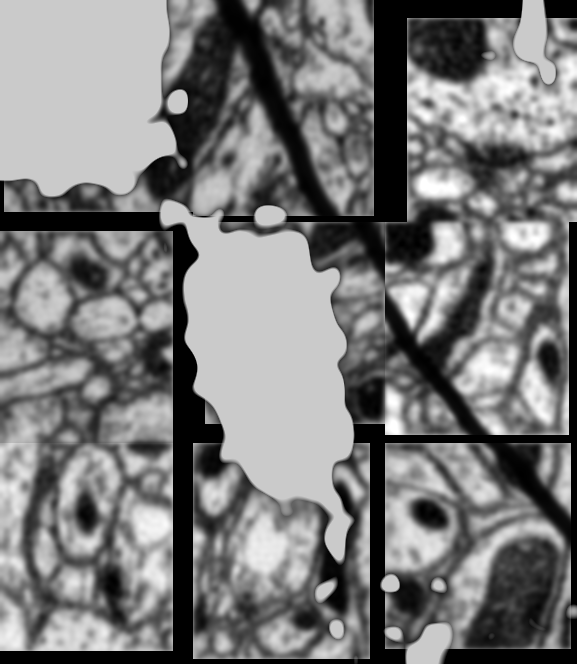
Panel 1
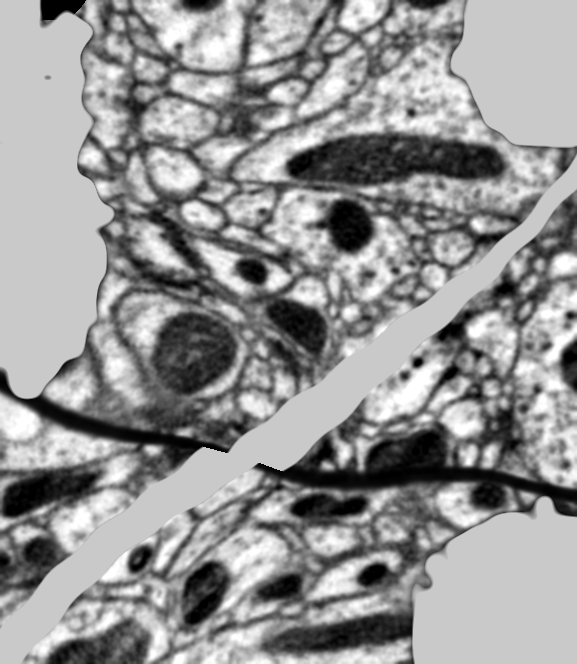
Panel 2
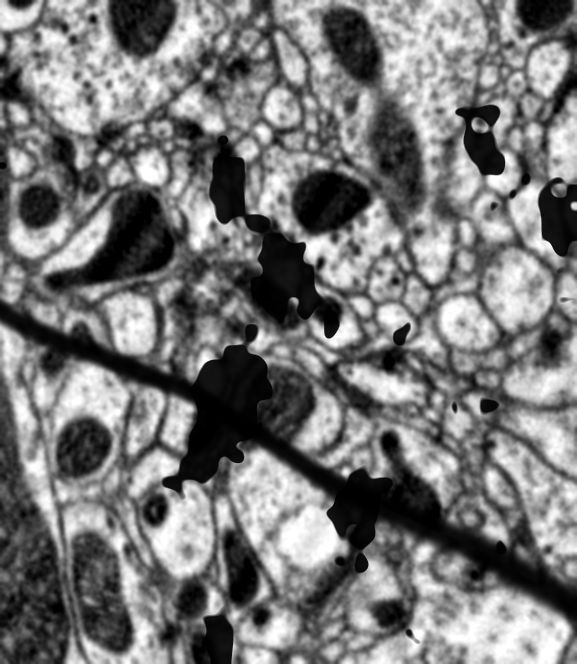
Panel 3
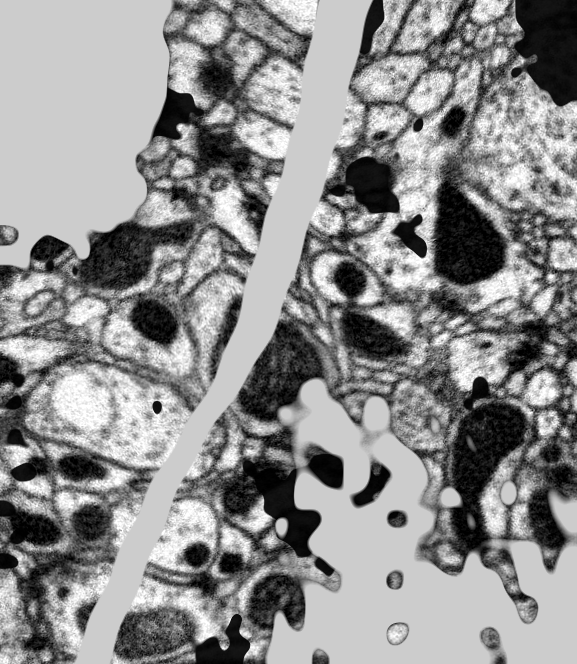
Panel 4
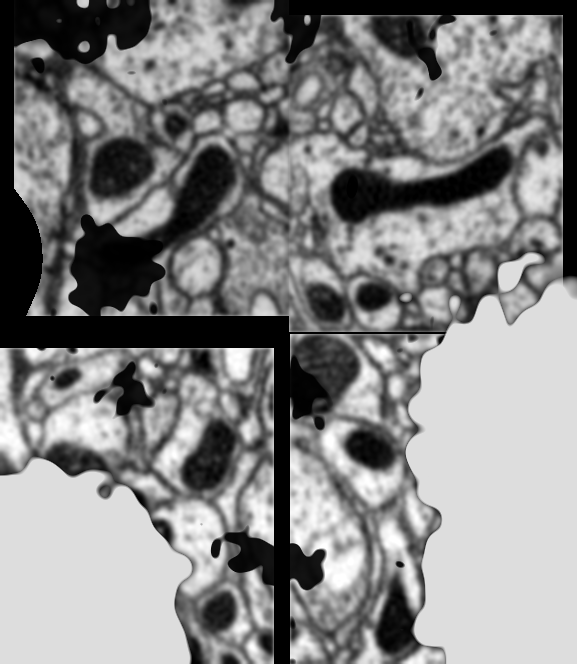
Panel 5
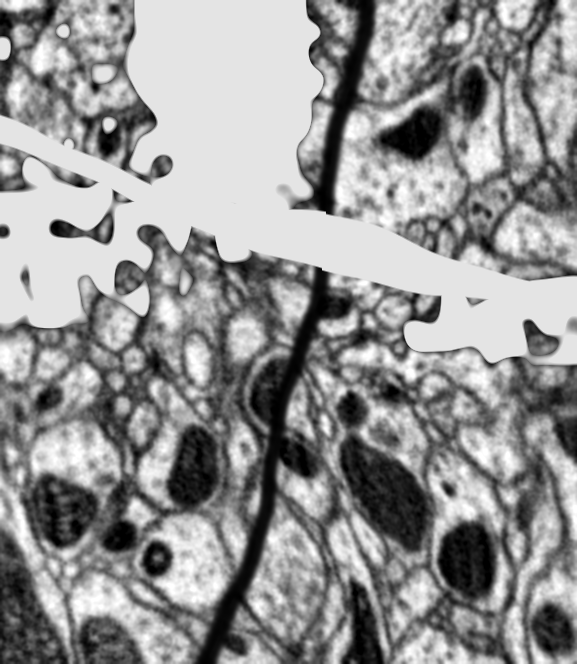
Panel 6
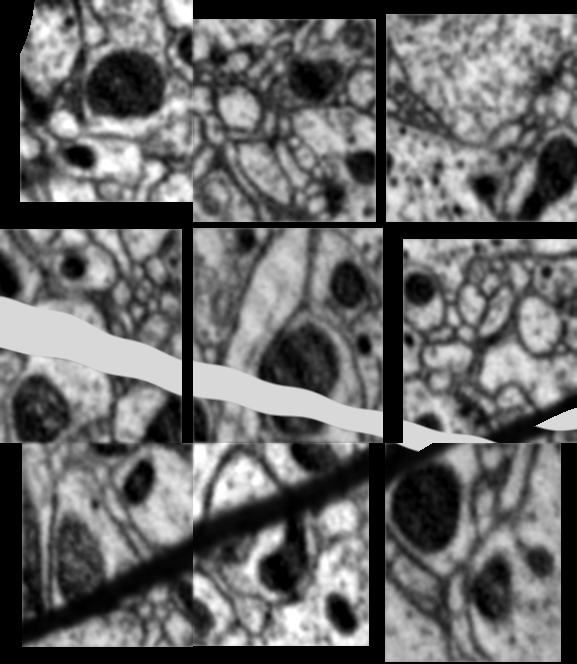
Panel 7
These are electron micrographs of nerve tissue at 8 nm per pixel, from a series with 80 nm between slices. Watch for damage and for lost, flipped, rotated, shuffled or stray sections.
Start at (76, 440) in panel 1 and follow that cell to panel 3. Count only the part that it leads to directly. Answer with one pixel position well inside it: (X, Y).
(501, 494)

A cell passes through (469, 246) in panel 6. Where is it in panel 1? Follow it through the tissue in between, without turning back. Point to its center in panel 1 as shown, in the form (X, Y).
(105, 318)

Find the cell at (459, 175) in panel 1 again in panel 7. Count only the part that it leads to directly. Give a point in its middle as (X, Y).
(239, 107)

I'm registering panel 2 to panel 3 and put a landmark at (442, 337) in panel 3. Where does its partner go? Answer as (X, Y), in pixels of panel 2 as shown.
(173, 184)

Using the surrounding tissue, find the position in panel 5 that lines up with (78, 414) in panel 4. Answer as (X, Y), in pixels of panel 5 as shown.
(328, 573)

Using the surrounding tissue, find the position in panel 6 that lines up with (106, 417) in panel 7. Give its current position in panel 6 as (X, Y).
(124, 480)

